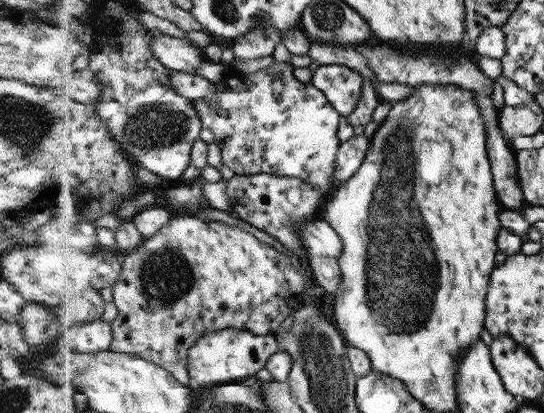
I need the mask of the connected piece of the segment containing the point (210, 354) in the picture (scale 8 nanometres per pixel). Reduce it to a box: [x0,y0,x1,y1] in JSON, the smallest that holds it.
[189,329,282,389]

